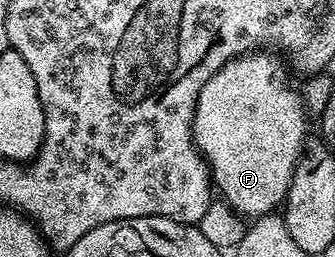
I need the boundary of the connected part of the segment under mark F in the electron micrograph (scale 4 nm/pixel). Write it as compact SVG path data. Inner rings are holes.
M262 49L229 59L216 74L208 77L204 89L200 89L194 110L194 143L206 160L217 194L219 191L223 195L219 196L237 216L250 221L277 212L285 204L292 173L307 142L308 112L303 107L301 94L290 84L287 68L284 63L282 68L281 62L283 60L277 54Z

